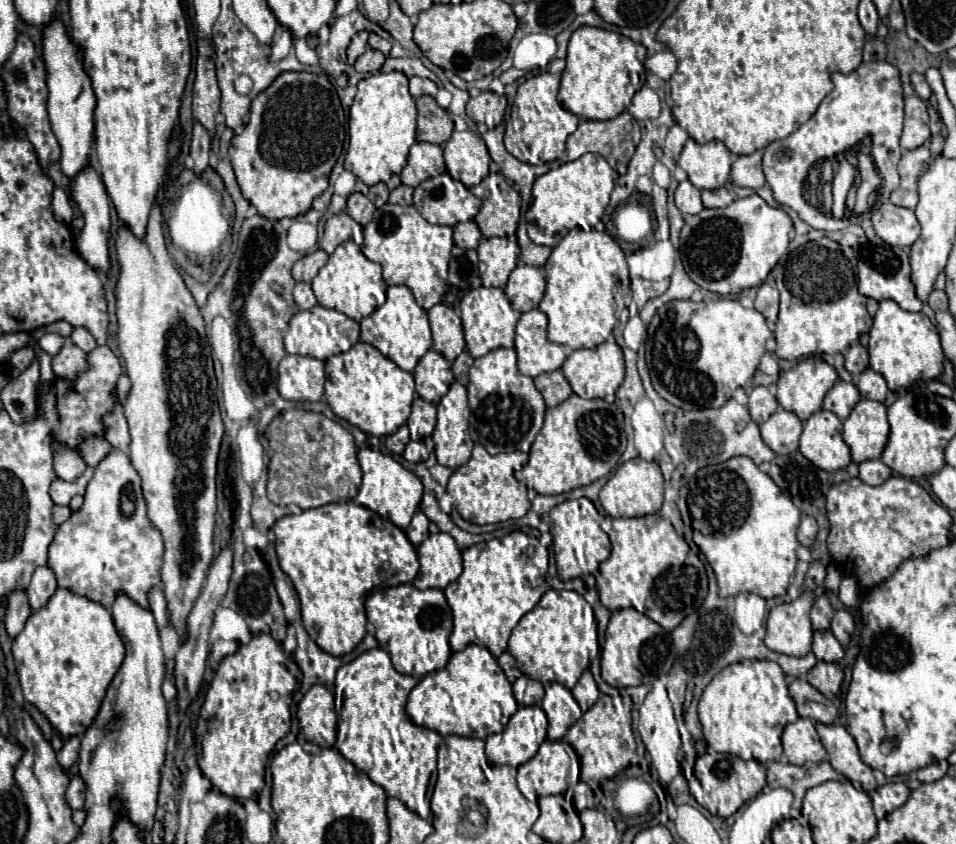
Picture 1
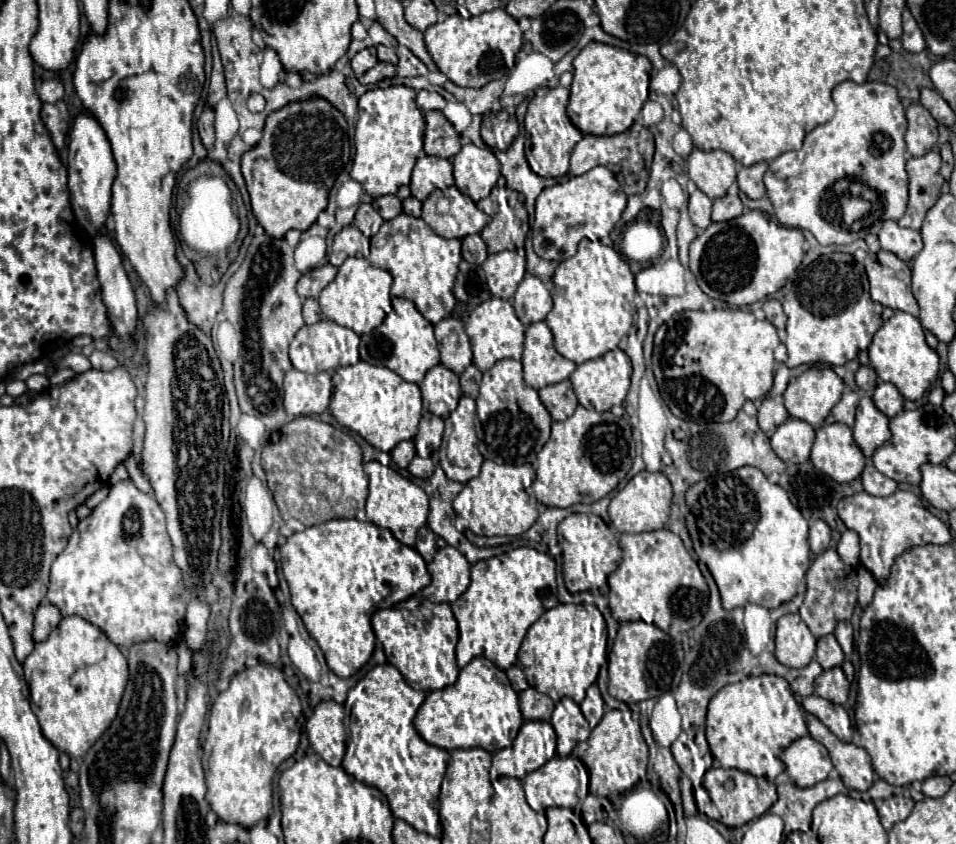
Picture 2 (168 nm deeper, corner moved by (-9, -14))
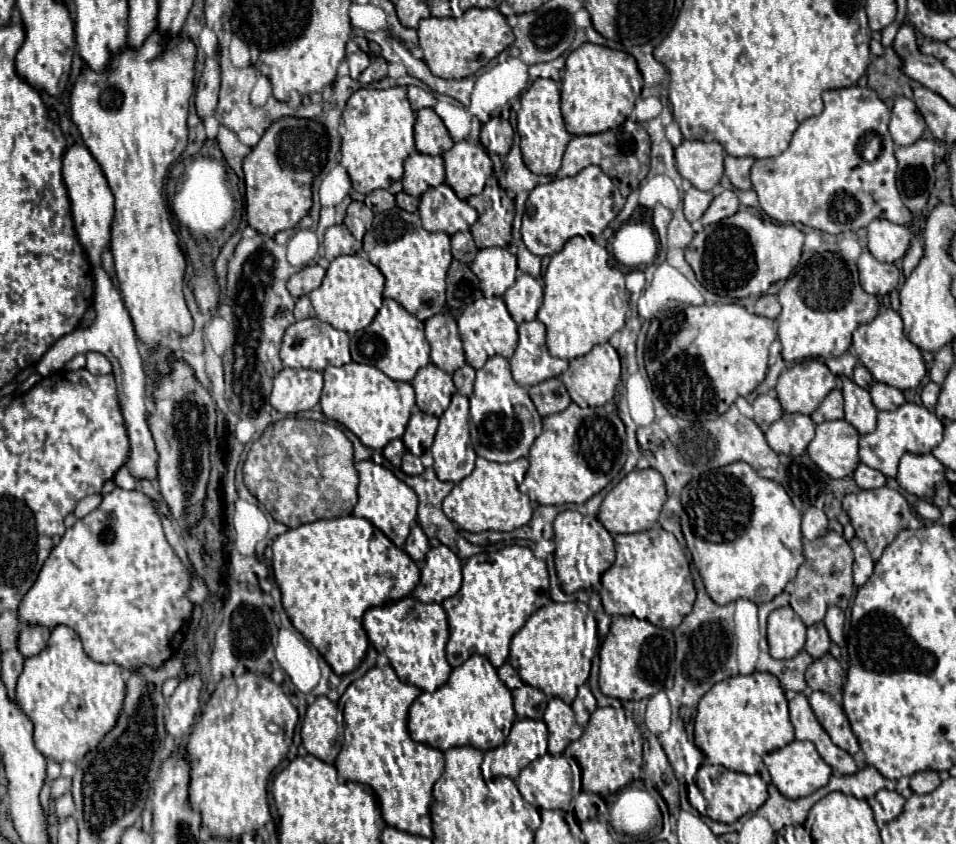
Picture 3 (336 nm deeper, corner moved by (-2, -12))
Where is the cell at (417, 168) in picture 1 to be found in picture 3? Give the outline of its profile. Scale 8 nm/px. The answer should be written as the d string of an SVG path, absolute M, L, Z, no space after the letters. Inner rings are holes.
M414 153L404 161L402 185L408 195L420 197L428 187L444 183L444 161L442 157Z

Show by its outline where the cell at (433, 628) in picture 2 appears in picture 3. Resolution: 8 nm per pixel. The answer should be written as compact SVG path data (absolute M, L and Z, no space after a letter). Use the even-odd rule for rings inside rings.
M404 597L388 607L368 609L364 615L364 629L376 651L384 653L390 659L390 665L400 681L422 691L436 691L448 681L452 667L446 661L448 621L442 605Z

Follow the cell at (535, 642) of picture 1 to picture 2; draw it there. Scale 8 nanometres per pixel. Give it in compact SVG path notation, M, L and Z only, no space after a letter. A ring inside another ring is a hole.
M559 603L557 607L545 611L527 629L527 635L525 635L523 643L521 643L519 655L525 655L525 653L533 655L535 663L531 667L525 667L521 663L517 663L517 665L523 667L523 673L527 675L527 681L529 681L529 685L533 689L549 695L553 701L559 701L563 697L571 697L571 699L575 699L575 703L581 703L585 699L587 687L595 683L601 665L607 662L607 631L604 617L594 605Z

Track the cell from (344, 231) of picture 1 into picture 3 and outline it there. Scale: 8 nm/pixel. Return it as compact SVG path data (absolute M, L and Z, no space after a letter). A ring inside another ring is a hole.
M334 225L324 235L324 257L334 261L338 255L352 255L362 249L362 241L358 241L344 225Z

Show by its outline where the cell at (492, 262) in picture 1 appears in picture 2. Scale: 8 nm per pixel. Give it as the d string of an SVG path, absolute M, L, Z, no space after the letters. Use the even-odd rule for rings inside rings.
M517 251L493 253L481 265L493 297L511 299L525 275L525 257Z

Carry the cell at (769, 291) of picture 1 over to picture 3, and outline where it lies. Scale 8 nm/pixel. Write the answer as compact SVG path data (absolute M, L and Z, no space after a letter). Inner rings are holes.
M762 295L756 301L756 315L768 317L768 319L776 319L780 315L780 303L778 303L776 295Z

